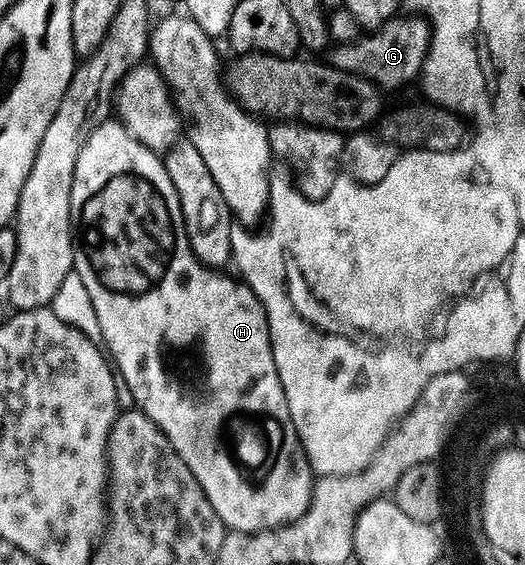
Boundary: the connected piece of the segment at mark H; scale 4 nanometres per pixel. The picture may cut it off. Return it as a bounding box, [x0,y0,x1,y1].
[70,120,316,534]

